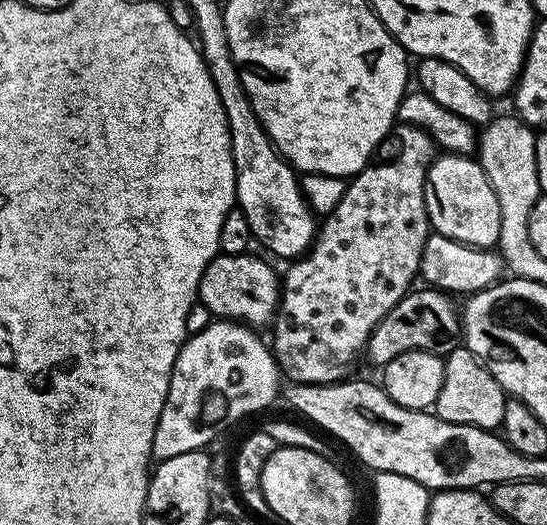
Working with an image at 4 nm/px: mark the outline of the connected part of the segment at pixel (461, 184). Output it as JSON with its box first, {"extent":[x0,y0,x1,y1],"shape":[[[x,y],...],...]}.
{"extent":[423,153,501,248],"shape":[[[440,153],[427,167],[427,179],[423,189],[427,205],[427,221],[434,233],[444,234],[463,242],[466,246],[491,248],[498,243],[501,232],[501,204],[497,204],[497,192],[489,184],[485,172],[474,157]]]}

